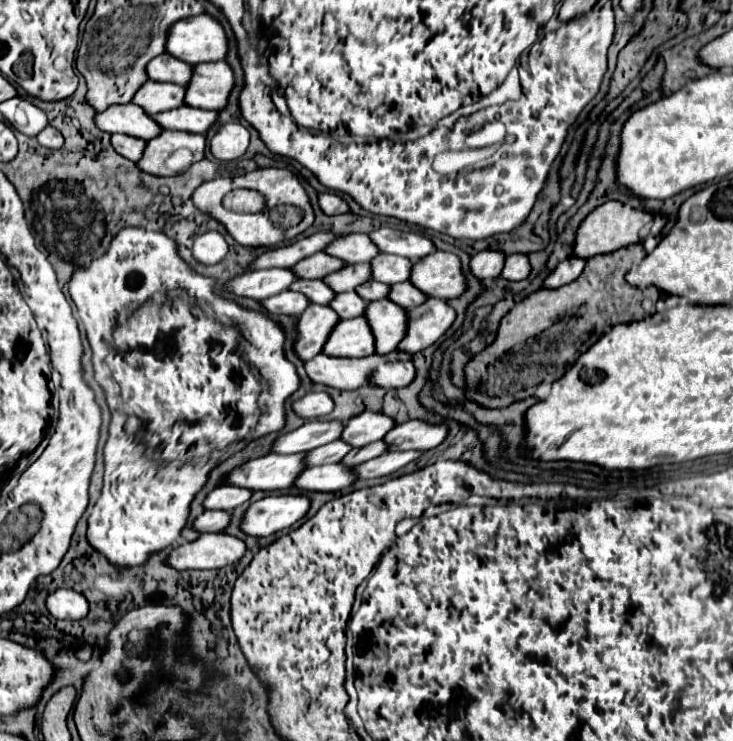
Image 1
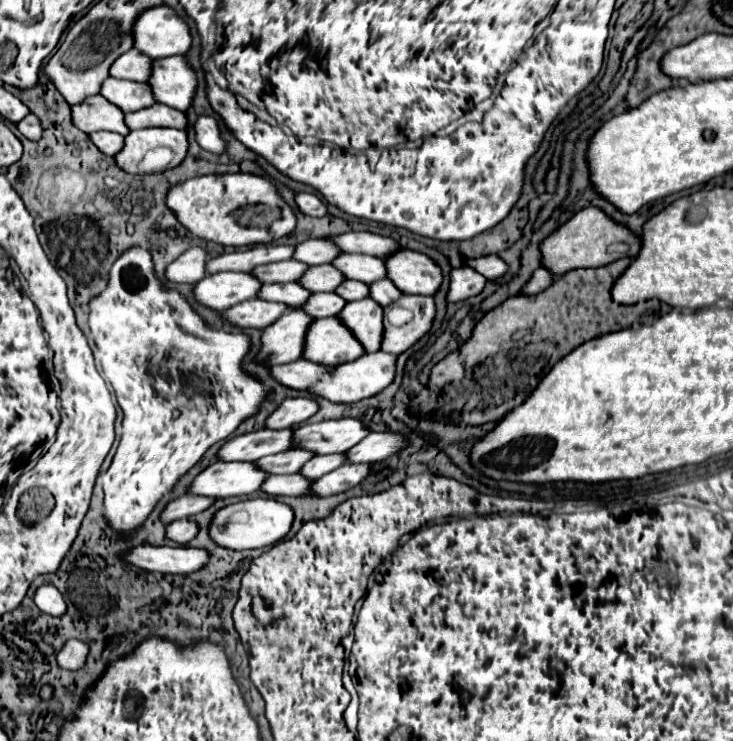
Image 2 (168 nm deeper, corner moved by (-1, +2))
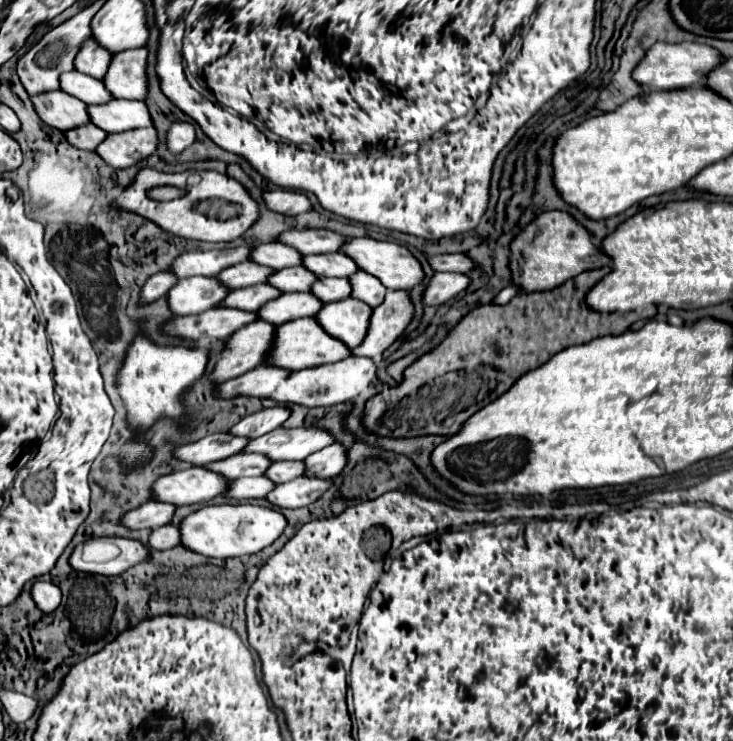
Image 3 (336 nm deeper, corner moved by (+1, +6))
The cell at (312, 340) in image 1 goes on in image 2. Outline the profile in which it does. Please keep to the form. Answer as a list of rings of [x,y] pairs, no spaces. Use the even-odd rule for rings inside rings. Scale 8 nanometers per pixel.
[[[294,308],[288,314],[280,316],[274,324],[264,328],[258,360],[268,366],[276,366],[302,358],[308,326],[312,322],[314,318],[302,308]]]

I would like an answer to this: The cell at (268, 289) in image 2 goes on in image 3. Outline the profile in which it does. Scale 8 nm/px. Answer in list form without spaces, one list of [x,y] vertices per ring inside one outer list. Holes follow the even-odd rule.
[[[254,284],[254,286],[246,286],[246,288],[238,288],[238,290],[230,290],[230,294],[226,296],[226,302],[222,302],[222,306],[234,306],[236,310],[258,310],[262,304],[278,298],[280,292],[276,288],[272,288],[270,284]]]

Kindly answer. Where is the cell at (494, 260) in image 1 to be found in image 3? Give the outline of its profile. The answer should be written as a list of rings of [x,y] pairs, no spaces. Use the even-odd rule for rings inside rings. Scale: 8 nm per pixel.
[[[438,272],[426,284],[422,302],[424,302],[424,306],[440,306],[440,304],[456,298],[460,292],[464,292],[468,288],[468,284],[470,284],[470,278],[466,274]]]

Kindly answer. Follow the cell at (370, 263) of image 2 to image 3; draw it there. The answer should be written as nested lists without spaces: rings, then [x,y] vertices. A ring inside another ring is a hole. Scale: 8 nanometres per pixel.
[[[340,252],[302,256],[302,266],[306,266],[306,270],[314,270],[314,274],[318,274],[318,278],[322,278],[322,276],[348,278],[350,274],[358,272],[358,266]]]

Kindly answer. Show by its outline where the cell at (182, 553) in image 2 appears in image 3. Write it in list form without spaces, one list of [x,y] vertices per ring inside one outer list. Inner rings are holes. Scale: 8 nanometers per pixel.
[[[90,538],[82,544],[78,544],[72,554],[68,564],[84,574],[100,574],[100,576],[118,576],[122,572],[126,572],[128,568],[132,568],[138,562],[148,560],[148,548],[142,546],[138,540],[130,540],[130,538]]]

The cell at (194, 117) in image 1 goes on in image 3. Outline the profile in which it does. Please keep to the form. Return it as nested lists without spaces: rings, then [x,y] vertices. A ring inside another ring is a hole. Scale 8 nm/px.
[[[110,100],[106,104],[88,106],[90,122],[108,134],[152,126],[148,108],[138,100]]]

